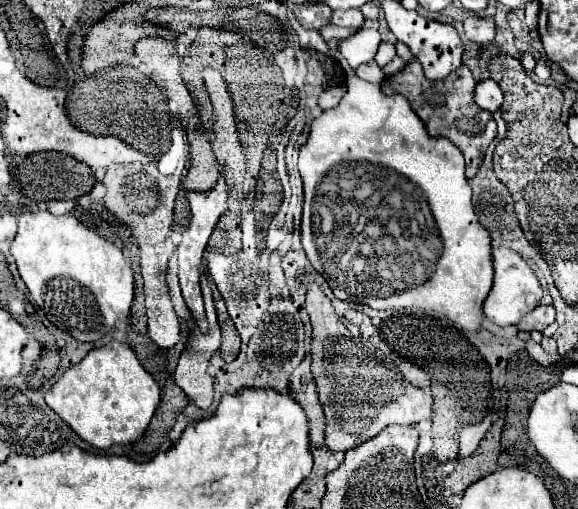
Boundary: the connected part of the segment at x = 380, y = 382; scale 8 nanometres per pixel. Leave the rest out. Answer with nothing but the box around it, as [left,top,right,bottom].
[312,326,432,450]

